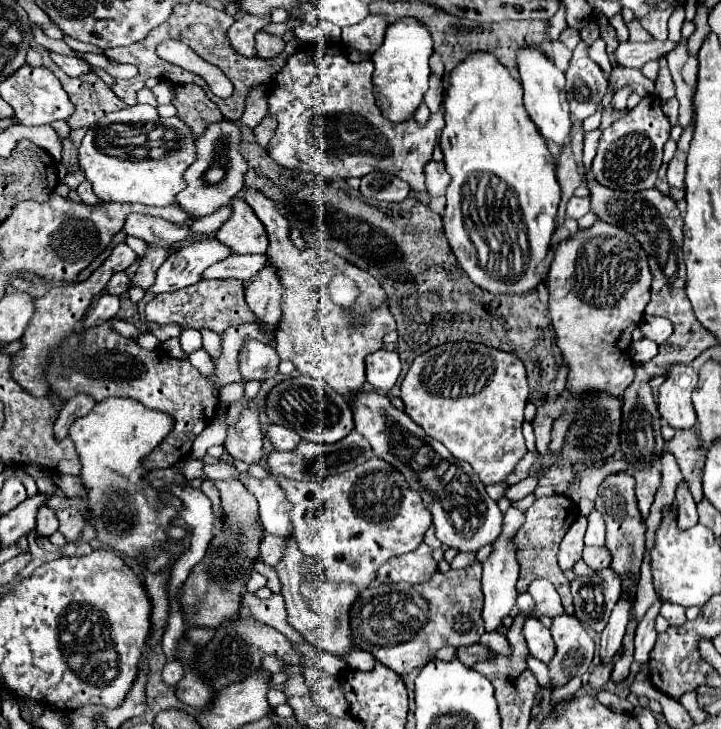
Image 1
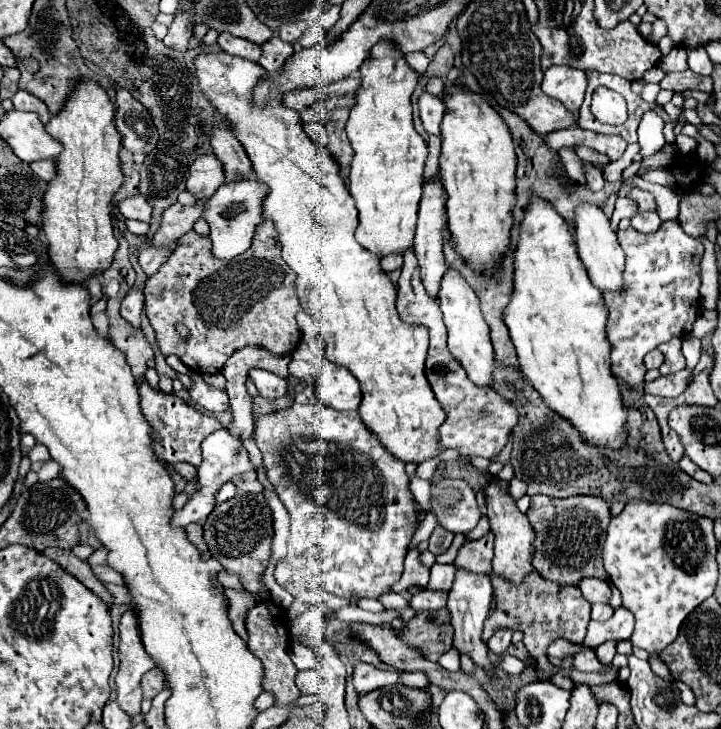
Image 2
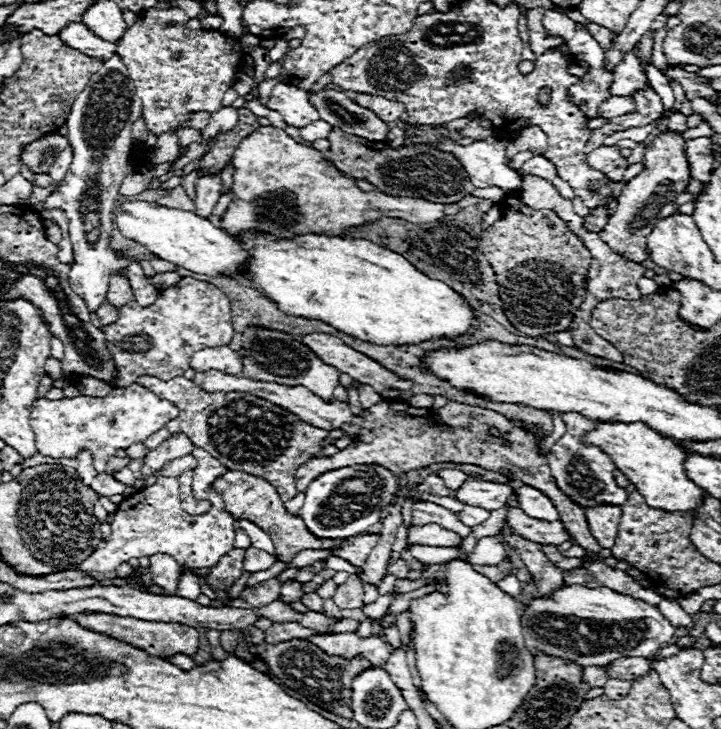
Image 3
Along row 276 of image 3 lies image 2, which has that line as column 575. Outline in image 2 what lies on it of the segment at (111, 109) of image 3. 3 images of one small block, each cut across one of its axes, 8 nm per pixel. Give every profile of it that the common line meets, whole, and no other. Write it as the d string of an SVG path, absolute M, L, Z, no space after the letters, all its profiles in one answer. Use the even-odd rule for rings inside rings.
M550 66L544 72L542 80L542 92L550 98L560 100L570 111L580 109L586 86L588 86L586 74L570 66ZM576 147L575 152L581 160L586 161L586 162L592 164L593 166L605 165L610 162L608 157L598 153L597 151L595 151L591 148L580 149L580 147Z

